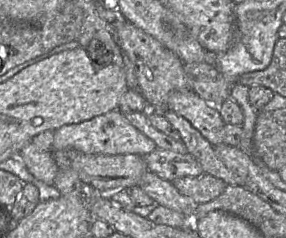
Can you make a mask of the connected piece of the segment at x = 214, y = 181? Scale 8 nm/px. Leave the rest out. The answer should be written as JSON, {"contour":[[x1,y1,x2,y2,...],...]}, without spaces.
{"contour":[[205,172,196,177,176,178,171,183,196,204,207,203,217,198,227,185,222,179]]}

